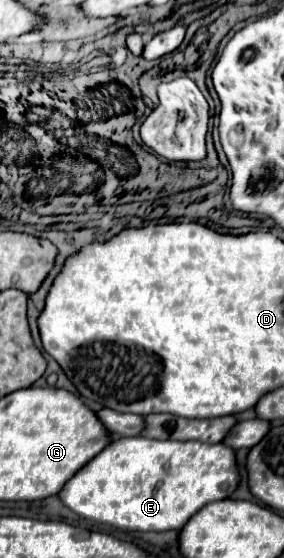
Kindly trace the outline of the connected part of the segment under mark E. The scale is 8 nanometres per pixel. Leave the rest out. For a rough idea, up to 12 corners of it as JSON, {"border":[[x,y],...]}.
{"border":[[110,441],[58,499],[180,531],[238,485],[222,443]]}

